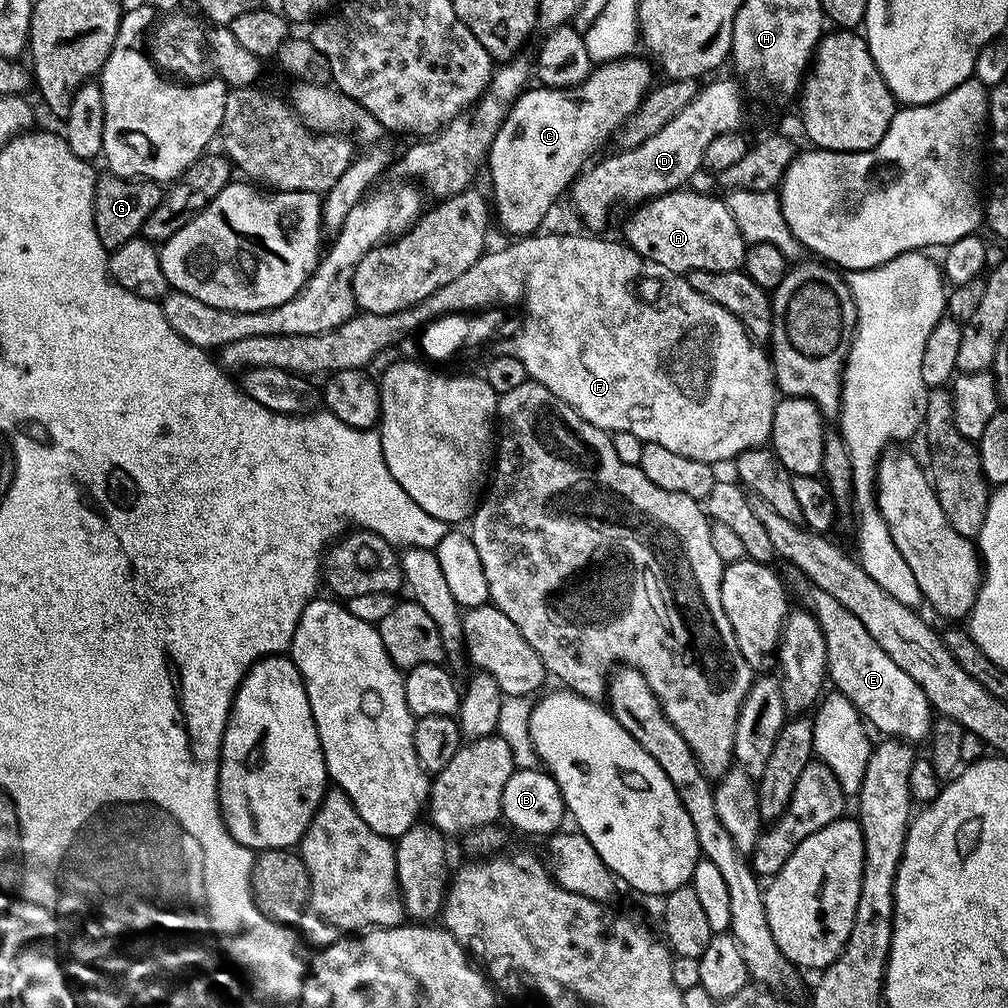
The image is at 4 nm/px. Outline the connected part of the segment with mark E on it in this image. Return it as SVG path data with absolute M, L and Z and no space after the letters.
M797 579L796 588L800 591L799 602L812 613L821 627L826 642L826 658L828 659L827 679L831 687L857 708L865 721L873 729L884 732L885 737L905 742L927 741L929 739L934 709L928 703L926 694L878 642L866 631L866 626L836 601L826 590L818 590L818 586L809 584L807 580Z

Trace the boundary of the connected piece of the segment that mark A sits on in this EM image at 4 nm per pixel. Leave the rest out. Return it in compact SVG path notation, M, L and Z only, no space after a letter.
M688 191L667 192L639 205L624 224L623 243L634 249L641 261L649 260L665 268L668 274L687 274L694 270L741 271L746 241L727 203L704 192Z

